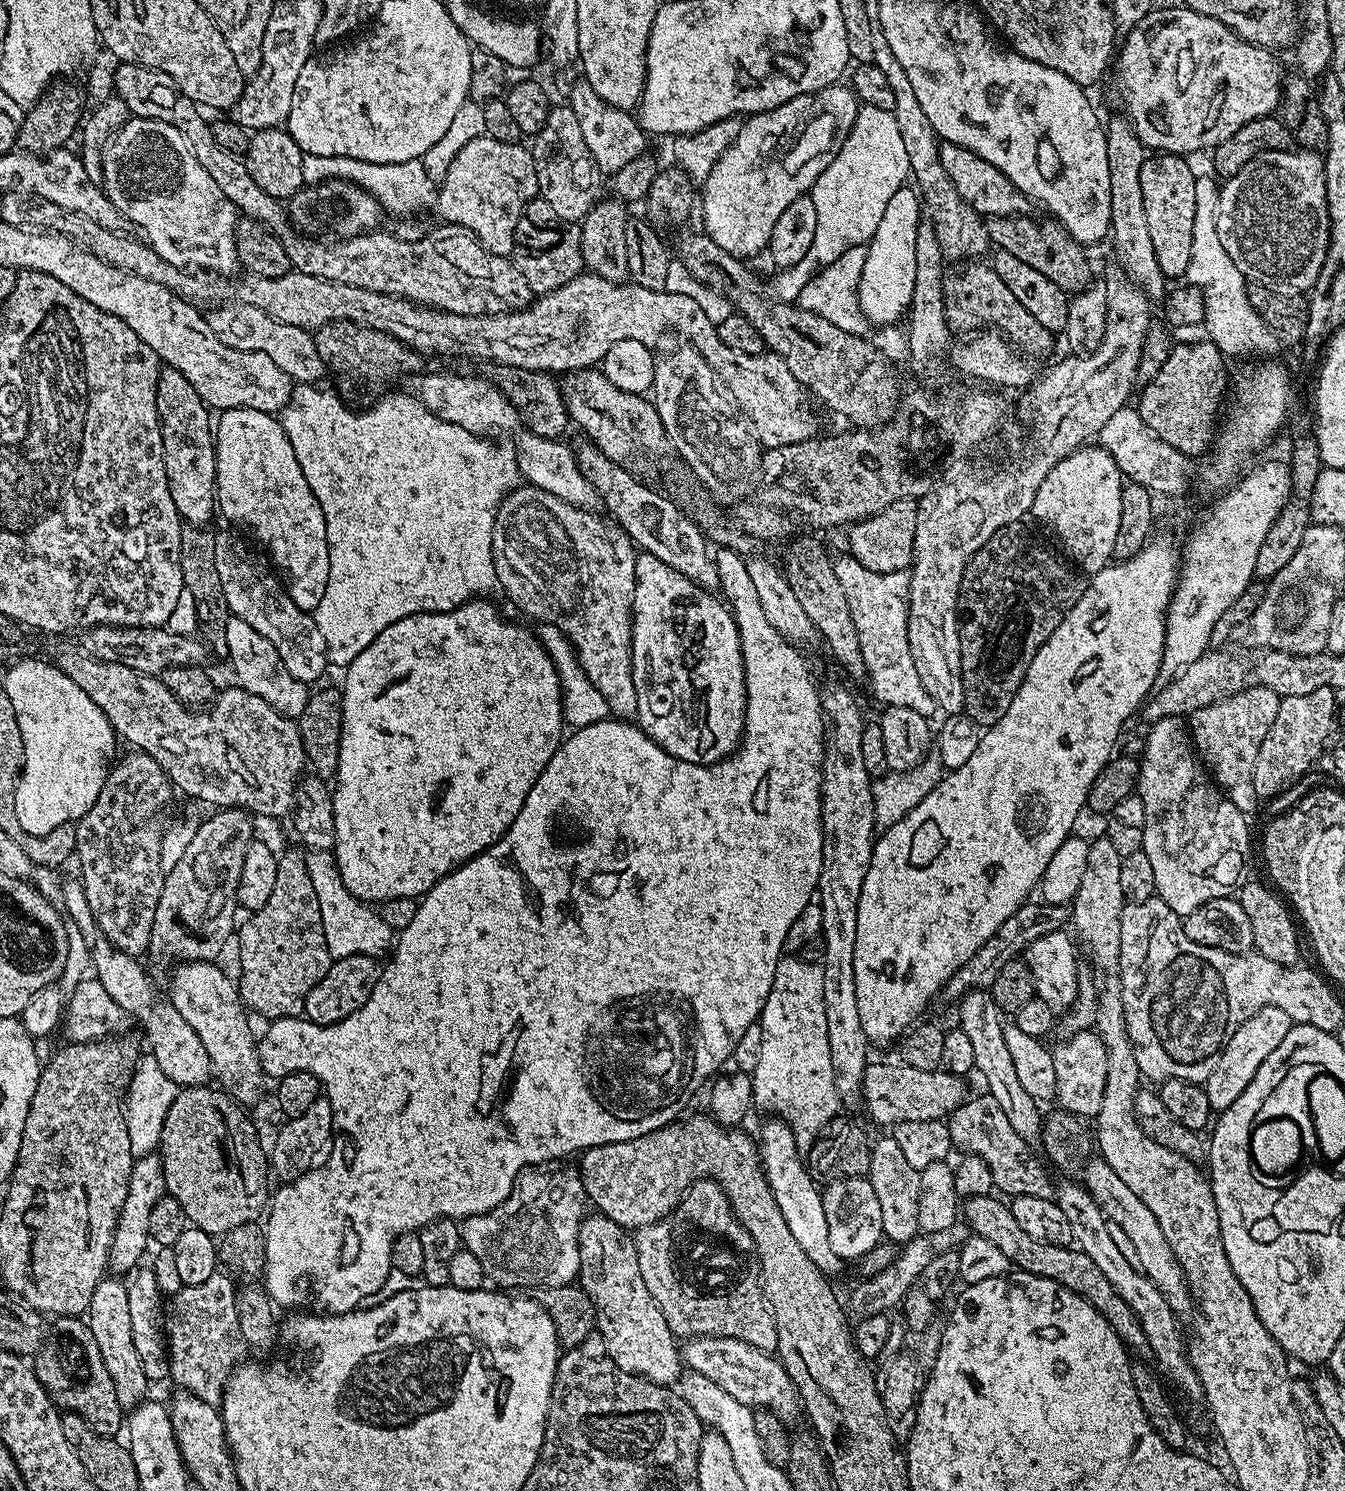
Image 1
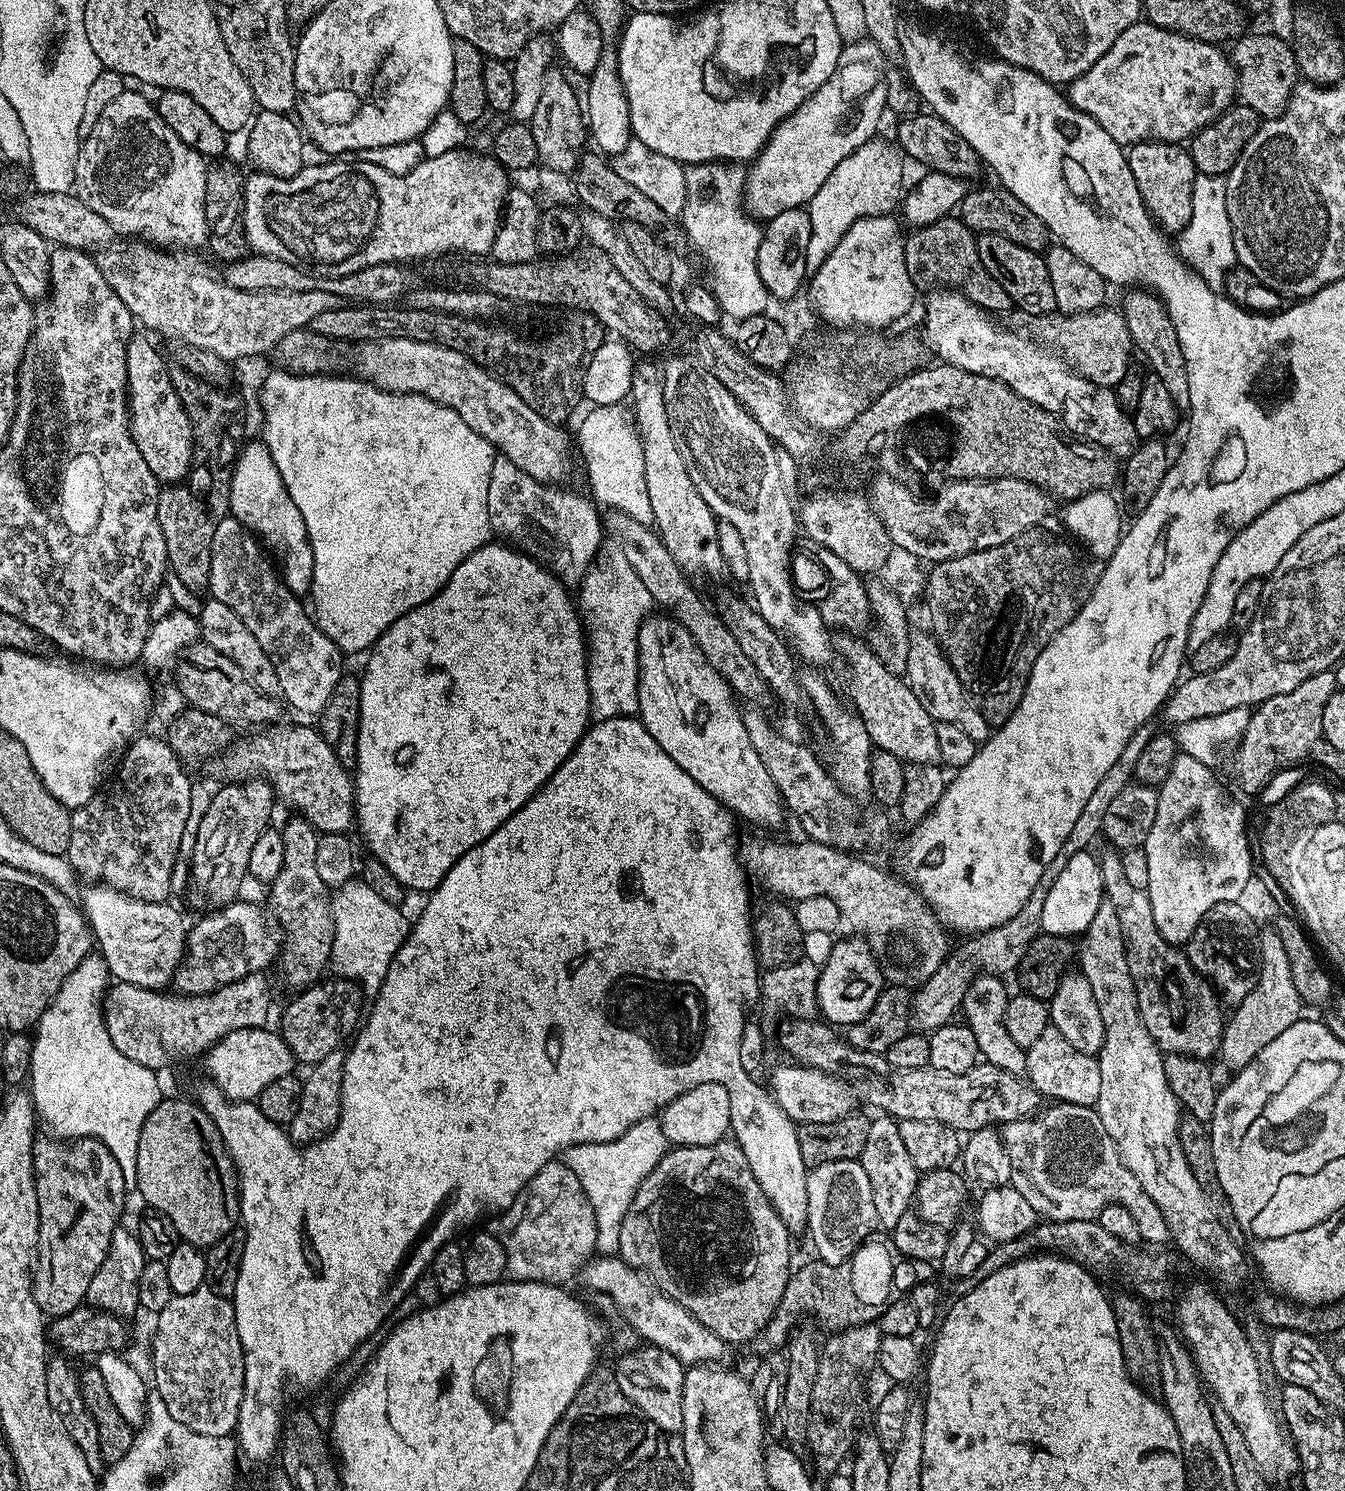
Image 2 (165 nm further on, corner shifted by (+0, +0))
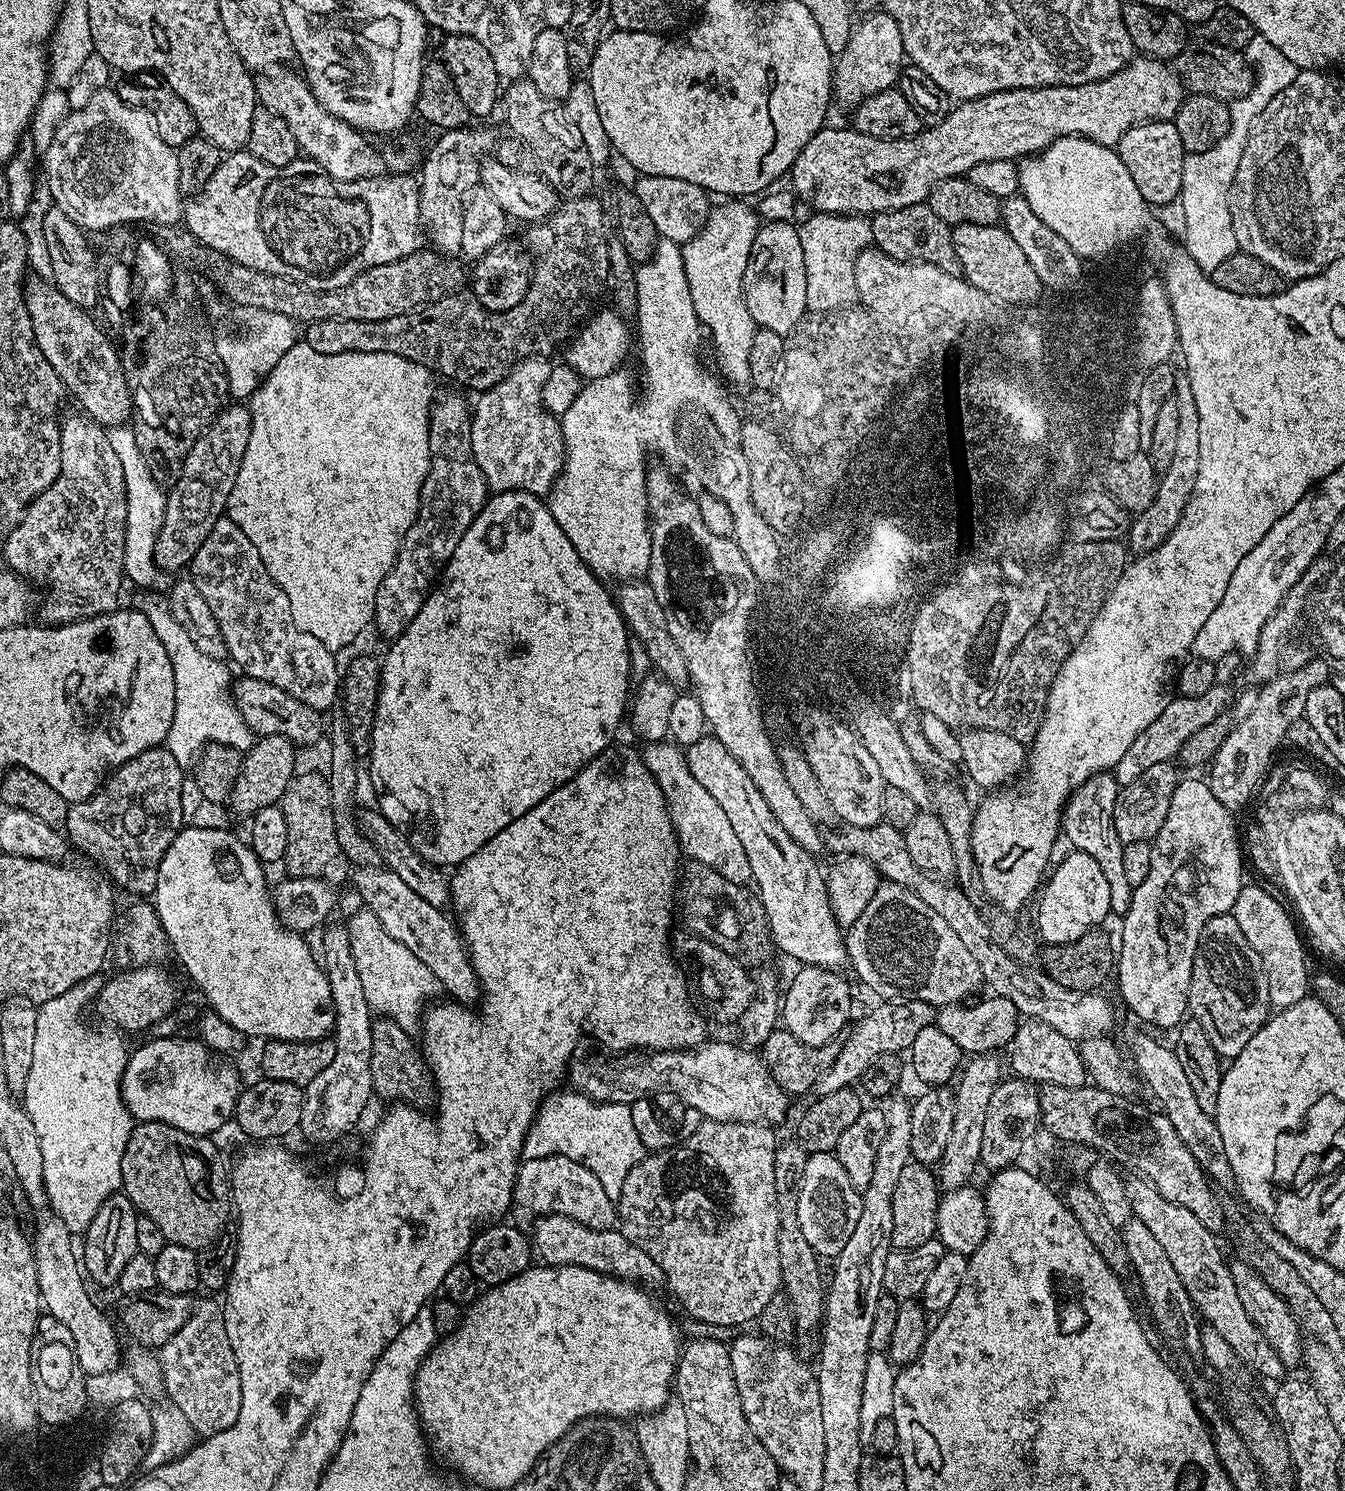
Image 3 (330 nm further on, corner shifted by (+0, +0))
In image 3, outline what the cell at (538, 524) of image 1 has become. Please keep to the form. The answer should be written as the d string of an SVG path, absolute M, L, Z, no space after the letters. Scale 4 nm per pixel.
M533 355L521 359L509 371L504 380L490 389L481 391L474 400L474 411L470 416L470 427L467 429L470 454L476 465L482 470L489 489L497 492L532 492L541 498L551 493L556 477L562 471L564 459L564 434L560 430L560 420L549 414L541 403L541 392L548 375L552 372L553 361Z

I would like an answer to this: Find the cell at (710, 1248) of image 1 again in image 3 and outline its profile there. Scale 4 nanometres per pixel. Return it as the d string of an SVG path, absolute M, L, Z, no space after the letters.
M704 1120L694 1134L684 1136L682 1142L671 1148L653 1151L638 1162L622 1184L621 1196L618 1201L618 1230L634 1246L642 1246L650 1258L660 1268L661 1277L672 1287L674 1295L680 1299L687 1315L702 1323L714 1326L726 1326L735 1329L738 1324L748 1324L755 1321L766 1310L766 1302L781 1291L780 1259L778 1258L778 1194L774 1194L774 1154L778 1147L778 1139L768 1124L747 1124L746 1122L726 1122L725 1120Z

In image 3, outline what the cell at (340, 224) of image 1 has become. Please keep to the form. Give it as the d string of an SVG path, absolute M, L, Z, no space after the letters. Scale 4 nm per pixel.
M237 150L225 155L220 161L218 170L196 191L192 196L183 201L182 224L189 234L205 249L218 252L221 256L232 260L235 264L250 266L254 270L262 270L266 274L278 274L282 278L290 278L310 290L334 291L336 288L346 286L353 278L370 270L374 266L382 266L383 263L394 262L403 256L414 254L422 248L420 242L420 230L422 234L422 221L419 210L419 183L408 174L385 174L371 180L336 180L320 171L320 167L307 158L297 158L293 164L287 164L281 168L270 166L258 158L254 158L247 151Z

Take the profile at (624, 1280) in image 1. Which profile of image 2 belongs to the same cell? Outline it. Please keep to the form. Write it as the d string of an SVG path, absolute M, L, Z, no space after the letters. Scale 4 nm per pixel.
M640 1346L635 1350L623 1353L617 1364L614 1364L616 1381L627 1398L640 1413L650 1422L654 1422L665 1434L679 1433L684 1427L682 1410L682 1390L684 1389L685 1365L669 1352L660 1348Z

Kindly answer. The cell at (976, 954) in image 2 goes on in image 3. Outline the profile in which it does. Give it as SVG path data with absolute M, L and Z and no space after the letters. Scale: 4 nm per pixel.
M883 1001L872 1012L868 1013L841 1041L838 1058L824 1076L816 1080L815 1093L824 1095L834 1090L851 1087L855 1081L861 1081L866 1070L882 1056L882 1054L902 1054L909 1051L918 1033L926 1026L935 1023L937 1007L933 1004L914 1001Z

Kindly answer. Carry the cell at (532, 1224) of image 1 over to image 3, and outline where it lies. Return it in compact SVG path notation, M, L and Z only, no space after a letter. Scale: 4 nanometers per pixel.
M552 1156L524 1160L516 1173L514 1204L518 1209L525 1208L539 1218L549 1214L569 1216L590 1230L615 1229L618 1224L618 1204L606 1194L605 1189L586 1168L570 1158Z

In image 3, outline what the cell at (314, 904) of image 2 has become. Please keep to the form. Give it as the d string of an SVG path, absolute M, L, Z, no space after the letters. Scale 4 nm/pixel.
M297 771L292 781L286 786L286 790L280 799L278 810L284 815L284 825L288 835L286 854L282 861L283 867L289 868L292 876L319 876L323 877L336 863L341 863L340 847L338 846L338 834L334 826L334 814L330 806L330 786L323 775L316 772Z

